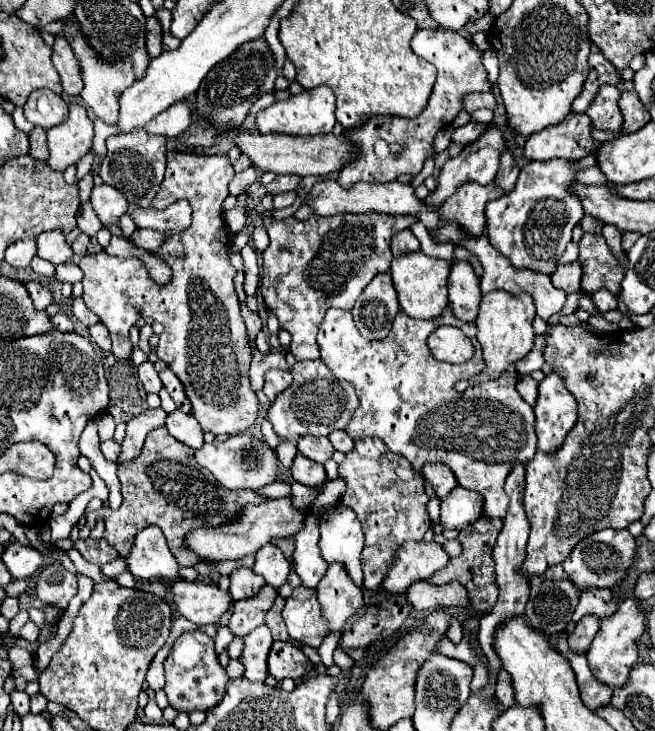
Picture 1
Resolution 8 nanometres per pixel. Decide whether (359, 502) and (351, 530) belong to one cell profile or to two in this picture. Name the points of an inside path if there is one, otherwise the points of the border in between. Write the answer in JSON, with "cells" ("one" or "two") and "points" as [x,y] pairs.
{"cells":"two","points":[[338,504],[352,509],[357,514],[362,525],[364,547],[363,551],[361,551],[360,562],[363,570],[364,587]]}

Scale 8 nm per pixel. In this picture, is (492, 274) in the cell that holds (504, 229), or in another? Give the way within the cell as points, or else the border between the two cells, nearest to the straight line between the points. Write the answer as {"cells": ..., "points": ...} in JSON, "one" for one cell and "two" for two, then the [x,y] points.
{"cells":"two","points":[[484,234],[489,238],[491,245],[504,258],[507,258],[513,267],[516,267],[518,270],[537,271],[537,273],[550,276]]}

